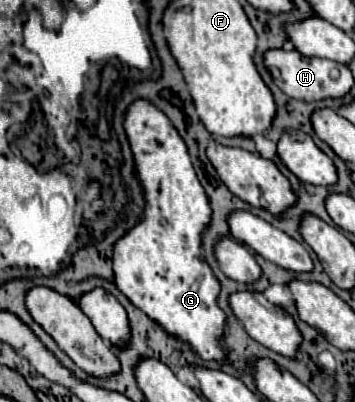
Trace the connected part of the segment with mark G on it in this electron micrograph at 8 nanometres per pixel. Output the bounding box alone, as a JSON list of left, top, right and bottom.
[113,101,227,363]

